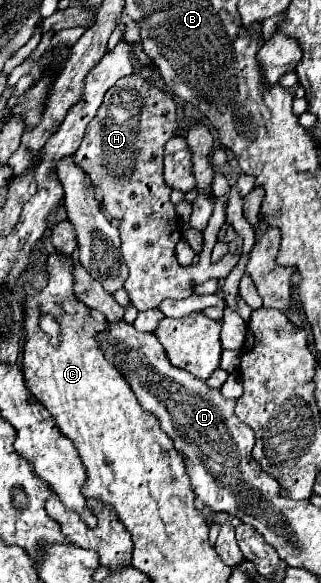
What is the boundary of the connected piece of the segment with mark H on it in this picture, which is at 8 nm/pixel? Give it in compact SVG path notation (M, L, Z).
M131 74L121 80L113 88L107 90L101 108L97 110L95 118L89 122L85 138L77 148L73 160L79 164L89 176L95 186L95 196L99 196L101 206L105 208L111 218L117 218L119 234L121 234L121 256L129 268L129 276L125 280L125 290L131 298L131 304L137 310L149 310L159 306L165 298L189 298L193 286L203 284L211 278L223 280L231 268L237 264L235 256L225 256L215 266L209 262L207 252L203 252L201 262L197 266L181 266L175 258L175 244L181 240L179 222L175 216L175 206L169 202L171 188L163 180L163 146L169 138L173 138L173 130L177 128L175 116L175 102L171 94L161 90L155 84L149 84L141 74Z

